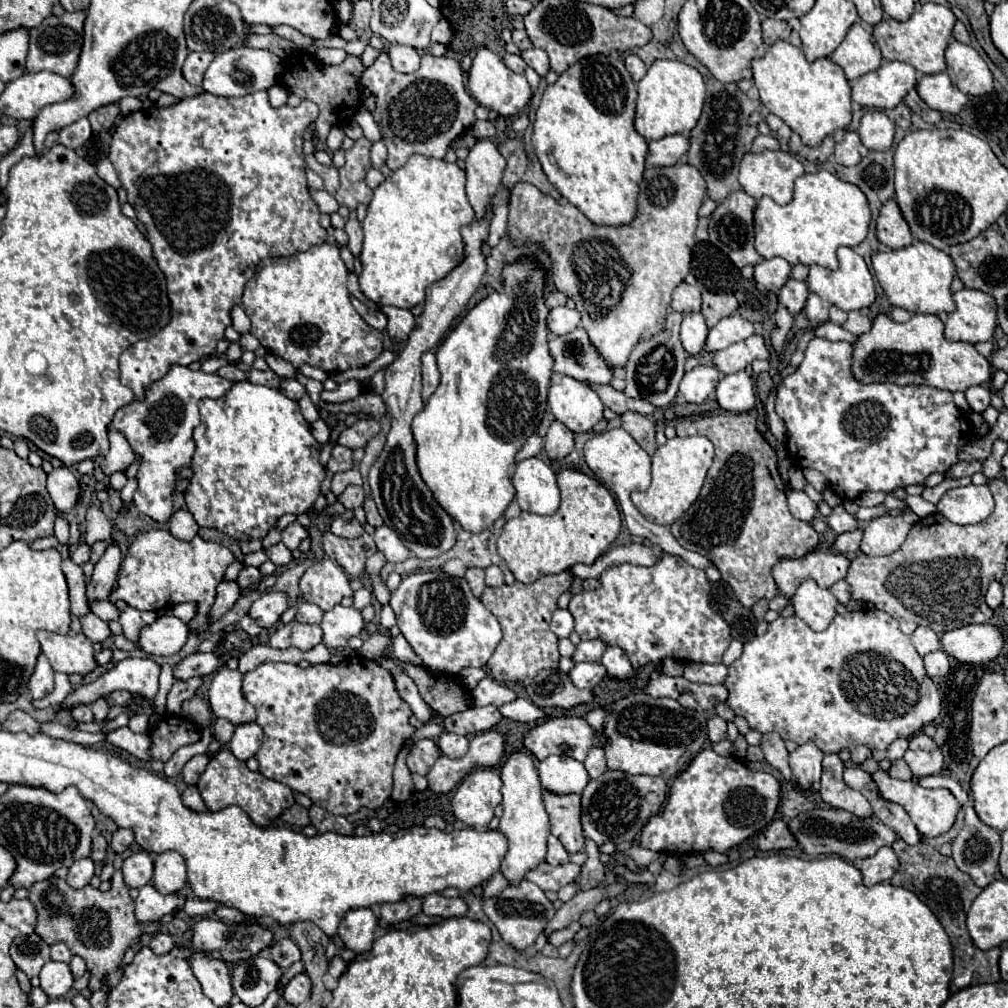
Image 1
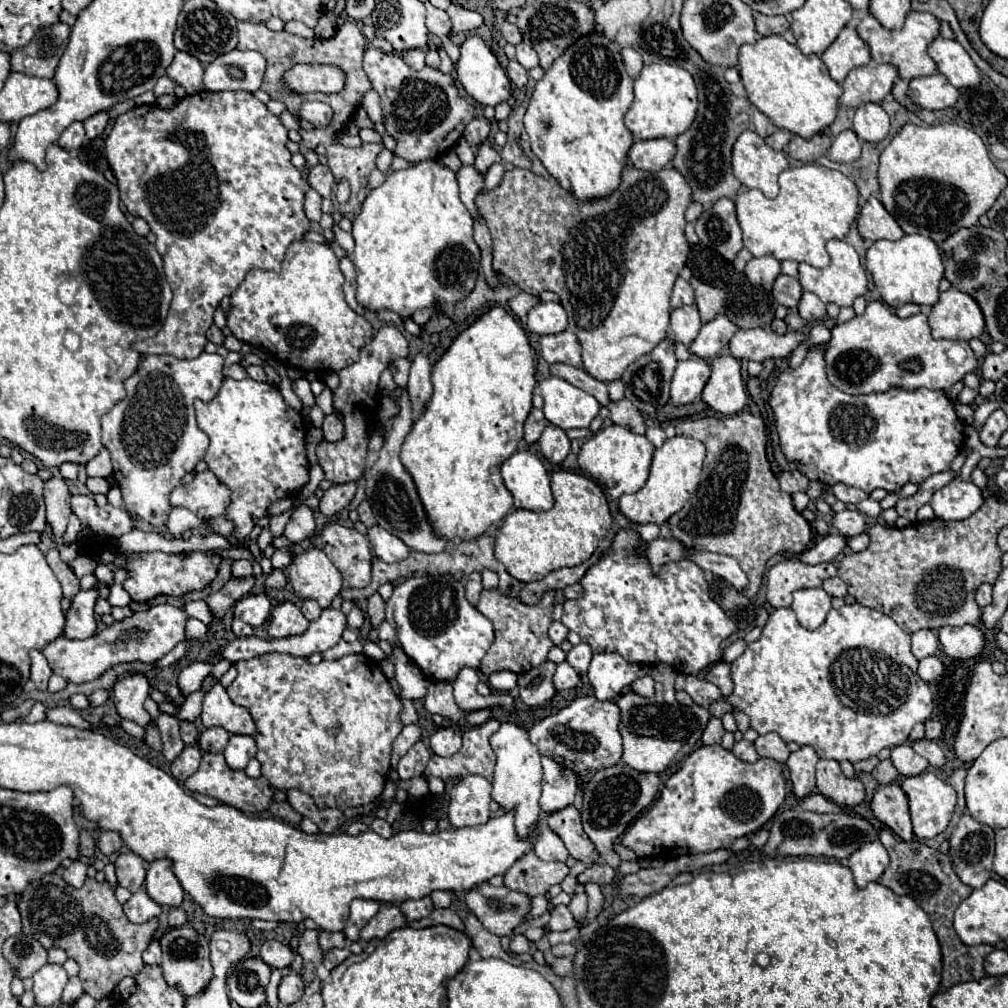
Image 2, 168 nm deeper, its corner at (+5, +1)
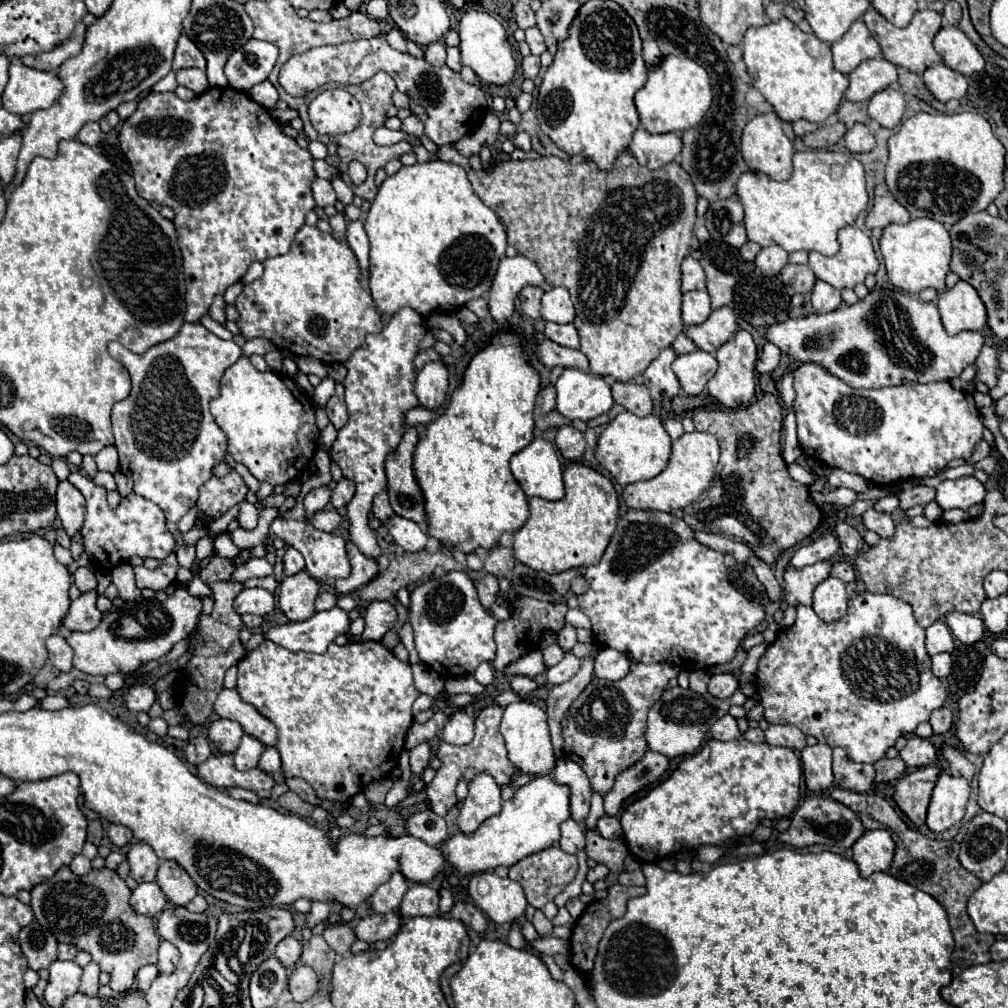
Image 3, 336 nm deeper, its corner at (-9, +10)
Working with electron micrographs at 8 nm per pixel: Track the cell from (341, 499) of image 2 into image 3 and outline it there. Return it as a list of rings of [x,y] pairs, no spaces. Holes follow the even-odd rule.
[[[340,479],[338,485],[336,485],[336,489],[332,491],[332,495],[334,495],[332,505],[334,505],[336,509],[346,507],[346,505],[350,503],[350,499],[354,497],[354,493],[356,493],[356,485],[354,485],[350,479]]]

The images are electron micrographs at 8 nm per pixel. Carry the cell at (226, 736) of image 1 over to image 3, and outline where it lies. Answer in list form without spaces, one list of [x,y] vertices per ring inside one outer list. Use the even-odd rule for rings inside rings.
[[[216,719],[208,727],[208,739],[214,743],[214,747],[220,751],[228,751],[228,753],[236,751],[242,735],[244,731],[240,723],[230,721],[230,719]]]

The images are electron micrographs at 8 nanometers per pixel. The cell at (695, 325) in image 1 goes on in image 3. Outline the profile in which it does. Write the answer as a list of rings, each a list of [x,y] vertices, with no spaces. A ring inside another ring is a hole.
[[[688,291],[682,297],[682,321],[686,327],[704,323],[712,313],[710,297],[706,291]]]

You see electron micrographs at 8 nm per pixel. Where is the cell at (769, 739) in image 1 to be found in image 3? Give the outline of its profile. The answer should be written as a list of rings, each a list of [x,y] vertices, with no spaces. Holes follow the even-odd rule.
[[[770,725],[766,731],[766,743],[790,749],[804,749],[806,737],[796,725]]]

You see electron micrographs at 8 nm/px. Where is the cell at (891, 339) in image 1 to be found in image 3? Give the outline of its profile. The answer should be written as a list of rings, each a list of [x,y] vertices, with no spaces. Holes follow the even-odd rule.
[[[874,289],[856,305],[846,305],[824,315],[812,313],[770,325],[766,327],[766,339],[802,363],[820,363],[854,389],[954,379],[976,361],[984,345],[982,335],[976,331],[962,331],[950,337],[942,327],[936,303],[888,289]],[[878,305],[886,305],[886,343],[878,327]]]

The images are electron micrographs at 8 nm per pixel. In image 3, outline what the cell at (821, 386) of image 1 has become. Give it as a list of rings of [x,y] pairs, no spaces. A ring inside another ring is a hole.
[[[802,363],[794,371],[794,389],[796,389],[794,413],[796,413],[796,423],[798,423],[798,441],[800,441],[802,449],[804,449],[804,453],[810,455],[816,461],[828,465],[828,467],[838,467],[838,469],[844,469],[848,473],[862,475],[872,485],[884,485],[884,483],[888,485],[888,483],[894,483],[898,479],[934,477],[952,459],[968,459],[972,455],[974,445],[982,439],[982,431],[984,431],[984,425],[980,421],[980,413],[978,413],[978,407],[976,407],[972,395],[966,393],[966,391],[960,391],[960,389],[954,389],[948,381],[936,381],[936,383],[928,383],[928,385],[922,385],[922,383],[904,383],[904,385],[898,385],[898,387],[880,387],[880,389],[852,389],[850,385],[846,385],[844,381],[840,381],[832,373],[824,371],[824,367],[820,367],[818,363]]]

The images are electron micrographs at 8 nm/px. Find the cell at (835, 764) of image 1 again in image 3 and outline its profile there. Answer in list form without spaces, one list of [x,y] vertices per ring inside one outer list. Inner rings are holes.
[[[840,747],[834,749],[832,769],[834,769],[834,779],[842,789],[868,793],[874,787],[874,767],[870,763],[850,761]]]

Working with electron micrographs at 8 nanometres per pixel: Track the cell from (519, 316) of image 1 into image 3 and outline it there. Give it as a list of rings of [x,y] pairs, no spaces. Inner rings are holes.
[[[508,327],[508,329],[502,329],[502,331],[494,333],[492,339],[490,339],[490,343],[488,343],[486,347],[482,347],[482,349],[470,359],[470,363],[468,363],[468,367],[466,367],[466,371],[464,371],[464,375],[462,375],[460,385],[454,389],[454,393],[452,393],[452,397],[450,397],[448,407],[444,409],[444,413],[442,413],[438,419],[434,419],[434,421],[426,427],[426,433],[424,433],[424,437],[418,441],[416,451],[414,451],[414,473],[416,473],[416,479],[418,479],[418,483],[420,483],[420,487],[422,487],[422,493],[424,493],[424,499],[426,499],[428,533],[430,533],[432,537],[438,537],[444,545],[454,543],[454,545],[456,545],[460,551],[464,551],[464,553],[474,551],[478,545],[484,547],[484,549],[492,549],[492,547],[498,543],[498,539],[500,539],[500,535],[502,535],[504,531],[516,531],[516,529],[520,529],[520,527],[524,525],[524,521],[528,519],[528,499],[526,499],[524,491],[520,489],[520,485],[516,483],[516,479],[512,477],[510,465],[508,465],[508,463],[510,463],[510,457],[516,455],[518,451],[522,451],[522,449],[532,441],[532,437],[534,437],[534,417],[532,417],[532,415],[534,415],[534,405],[536,405],[538,391],[540,391],[540,373],[530,365],[530,359],[528,359],[526,351],[524,351],[524,345],[526,345],[526,339],[524,339],[524,335],[520,333],[520,329]]]

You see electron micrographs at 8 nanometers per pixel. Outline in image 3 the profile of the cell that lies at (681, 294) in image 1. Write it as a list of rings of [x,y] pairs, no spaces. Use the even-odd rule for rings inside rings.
[[[686,257],[682,263],[682,291],[704,291],[706,289],[706,275],[702,265],[694,257]]]

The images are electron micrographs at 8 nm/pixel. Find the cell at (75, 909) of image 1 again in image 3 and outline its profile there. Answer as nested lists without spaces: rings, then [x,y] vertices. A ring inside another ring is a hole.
[[[62,867],[52,879],[36,885],[30,893],[30,907],[38,923],[48,927],[60,943],[72,943],[78,949],[88,951],[100,971],[110,975],[110,987],[116,993],[132,987],[134,975],[140,967],[156,963],[160,937],[156,933],[154,919],[132,911],[128,903],[132,893],[116,871],[104,867],[78,877],[68,867]]]

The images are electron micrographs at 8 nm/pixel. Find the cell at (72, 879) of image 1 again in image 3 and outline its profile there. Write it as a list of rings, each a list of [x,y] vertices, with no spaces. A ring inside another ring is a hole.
[[[76,855],[70,863],[70,869],[76,873],[76,875],[88,875],[88,871],[92,871],[92,861],[86,859],[84,855]]]

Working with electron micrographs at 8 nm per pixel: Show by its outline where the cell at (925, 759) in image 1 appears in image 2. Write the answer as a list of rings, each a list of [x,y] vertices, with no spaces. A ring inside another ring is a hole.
[[[900,744],[900,746],[894,746],[892,748],[892,764],[894,768],[902,774],[902,776],[918,776],[922,772],[928,770],[928,760],[918,756],[910,744]]]

